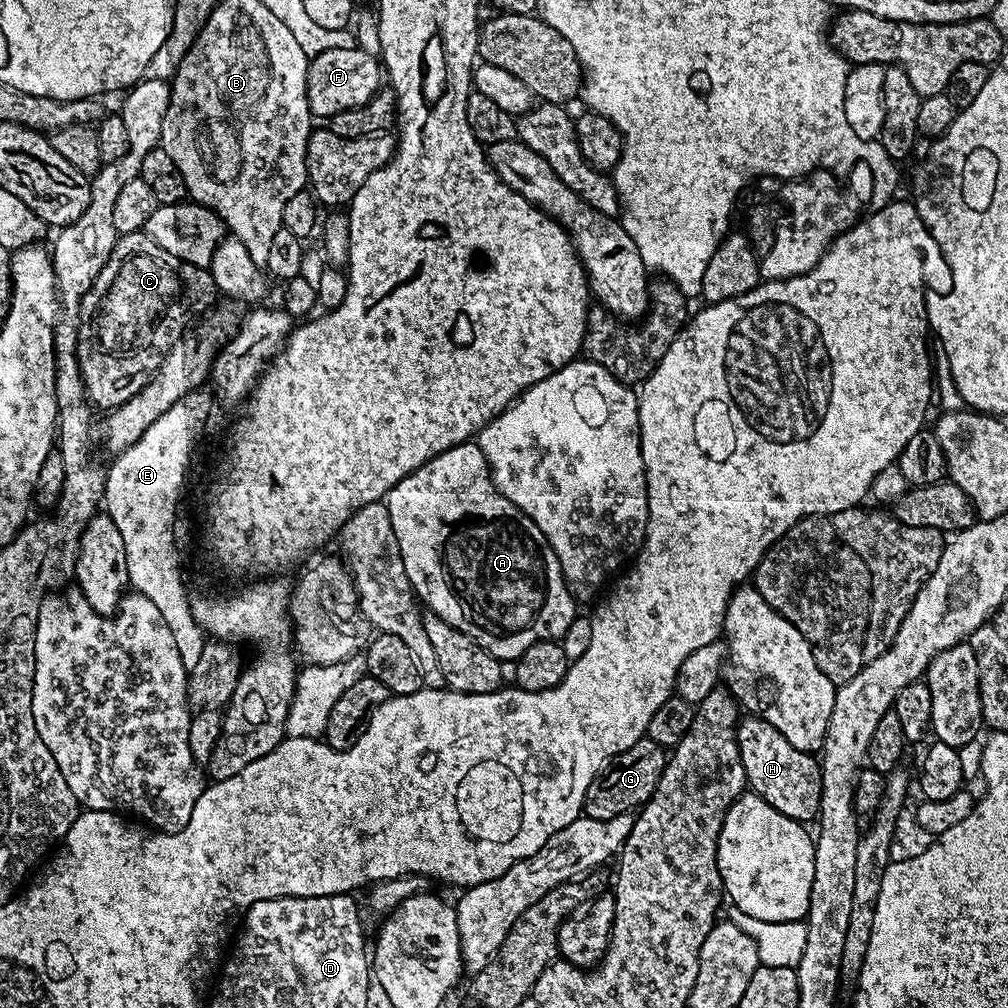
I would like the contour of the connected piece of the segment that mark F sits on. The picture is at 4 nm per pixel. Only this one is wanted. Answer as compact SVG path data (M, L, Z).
M335 48L311 57L308 62L308 105L313 117L331 118L342 110L354 110L380 91L386 73L381 61L366 50Z

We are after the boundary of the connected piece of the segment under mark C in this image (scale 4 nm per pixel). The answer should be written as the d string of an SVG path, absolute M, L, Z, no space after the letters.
M143 230L123 233L117 239L106 266L102 266L102 274L98 274L94 286L80 303L76 357L88 403L97 409L111 410L130 402L134 394L141 392L152 381L166 354L179 340L184 339L193 327L192 320L199 321L213 307L211 304L216 298L218 291L208 268L199 268L190 262L182 262L182 258L174 258L174 254L166 254L166 250L162 250L162 246L158 246L158 242L151 240Z

